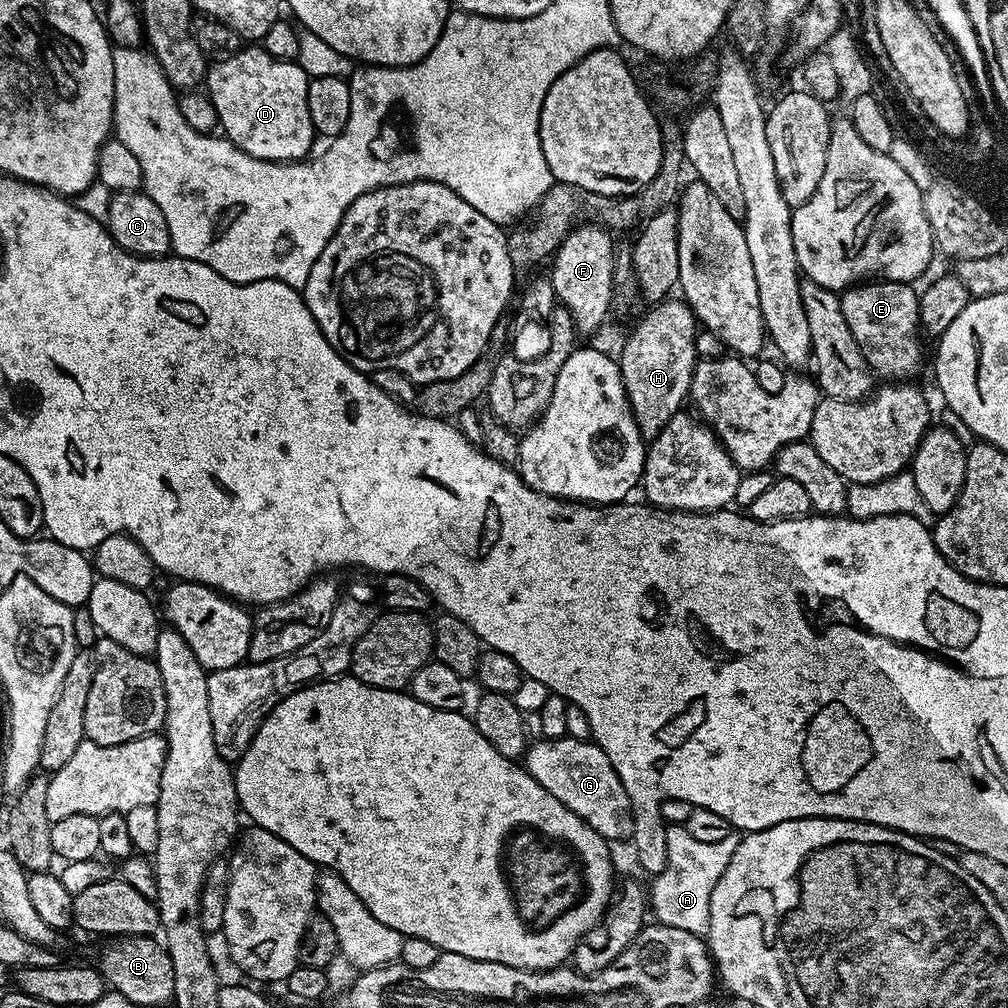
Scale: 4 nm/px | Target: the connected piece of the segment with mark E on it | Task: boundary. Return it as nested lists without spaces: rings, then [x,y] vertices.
[[[881,280],[861,282],[853,287],[843,289],[840,296],[842,315],[846,318],[846,326],[850,326],[850,334],[854,334],[854,342],[862,350],[866,362],[877,377],[885,376],[888,382],[904,382],[920,368],[924,360],[924,344],[920,341],[920,297],[911,283],[898,280]]]

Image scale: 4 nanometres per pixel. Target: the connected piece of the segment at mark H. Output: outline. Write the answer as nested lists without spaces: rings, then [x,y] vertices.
[[[665,298],[636,324],[618,355],[622,382],[634,422],[645,441],[651,442],[685,407],[692,391],[692,374],[696,369],[698,321],[683,299]]]

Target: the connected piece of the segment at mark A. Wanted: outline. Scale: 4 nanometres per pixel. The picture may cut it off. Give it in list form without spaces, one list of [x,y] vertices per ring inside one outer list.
[[[683,824],[665,827],[662,832],[662,867],[655,873],[652,892],[650,888],[651,915],[661,924],[703,937],[710,922],[710,894],[714,894],[722,870],[730,866],[737,843],[737,837],[732,834],[722,838],[722,842],[698,842]]]

